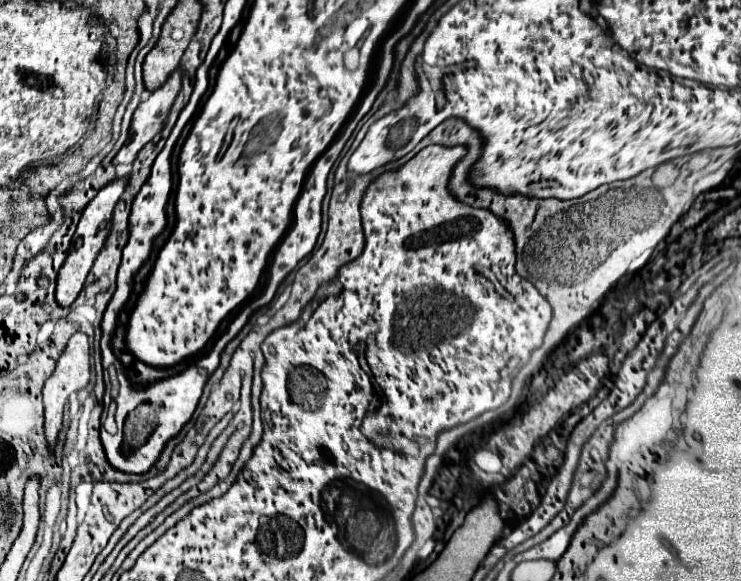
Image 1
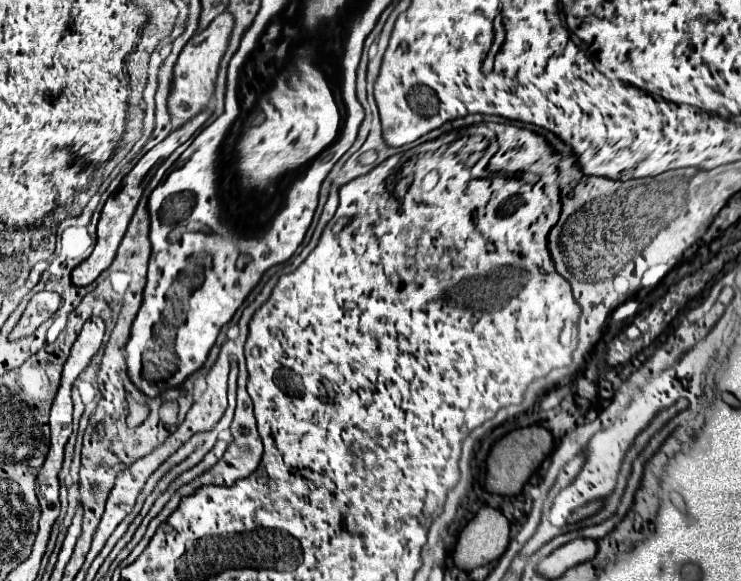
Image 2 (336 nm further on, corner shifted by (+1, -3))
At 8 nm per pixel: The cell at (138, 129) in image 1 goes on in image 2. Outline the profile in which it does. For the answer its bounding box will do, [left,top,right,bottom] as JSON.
[168,12,234,122]

